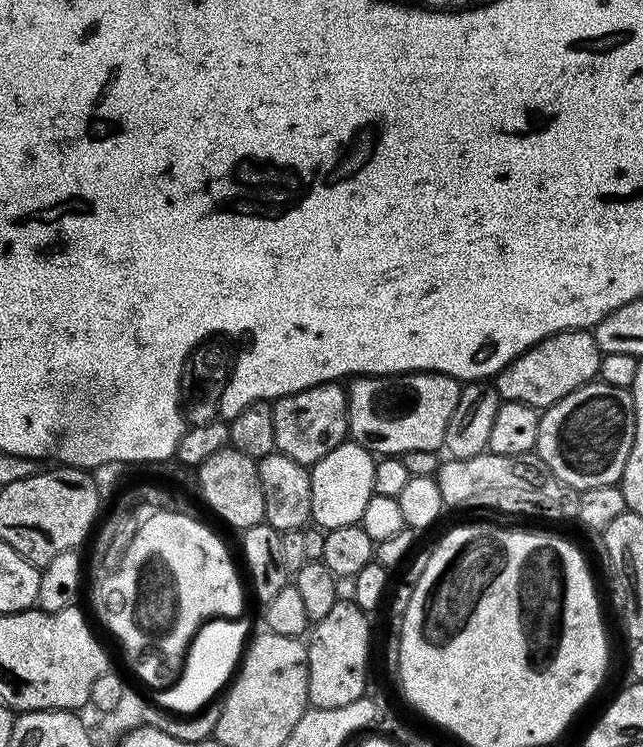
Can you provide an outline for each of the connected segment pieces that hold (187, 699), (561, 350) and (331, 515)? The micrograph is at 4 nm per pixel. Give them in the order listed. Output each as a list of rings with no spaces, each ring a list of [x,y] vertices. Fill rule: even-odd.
[[[217,618],[203,624],[192,639],[184,667],[180,669],[175,684],[169,684],[159,693],[159,707],[172,714],[199,713],[215,697],[212,695],[216,691],[219,693],[231,681],[249,636],[250,631],[248,632],[248,624],[244,618]]]
[[[583,328],[559,332],[547,336],[533,348],[527,348],[514,362],[510,362],[494,377],[496,393],[501,401],[522,402],[537,410],[556,404],[581,384],[590,384],[597,379],[602,353],[596,344],[595,335]]]
[[[345,442],[339,444],[326,458],[311,465],[312,473],[312,520],[321,529],[341,528],[359,524],[366,502],[370,502],[374,490],[373,453],[360,444]]]

